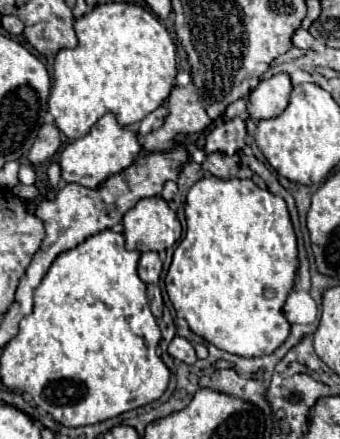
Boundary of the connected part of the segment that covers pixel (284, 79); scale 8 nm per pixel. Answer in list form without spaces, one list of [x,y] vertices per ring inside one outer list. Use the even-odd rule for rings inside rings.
[[[281,73],[271,79],[259,81],[259,85],[251,91],[247,101],[247,113],[251,119],[273,119],[285,111],[289,105],[289,93],[293,85],[289,81],[289,75]]]

